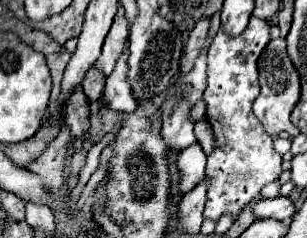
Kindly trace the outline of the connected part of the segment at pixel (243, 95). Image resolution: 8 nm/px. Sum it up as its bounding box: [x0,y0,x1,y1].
[203,16,283,222]

